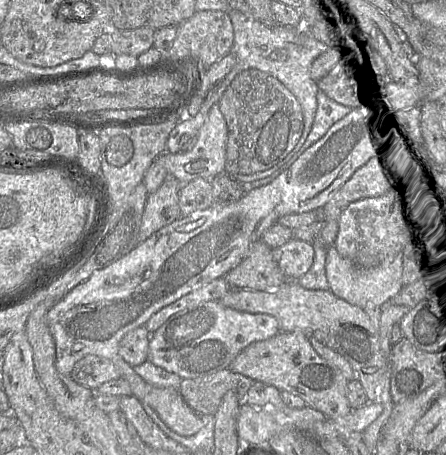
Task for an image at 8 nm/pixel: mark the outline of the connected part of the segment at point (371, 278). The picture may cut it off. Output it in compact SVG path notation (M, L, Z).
M333 245L327 249L325 267L330 291L338 298L361 308L367 304L385 305L403 287L402 252L397 252L392 257L388 257L376 267L363 268L342 257Z

